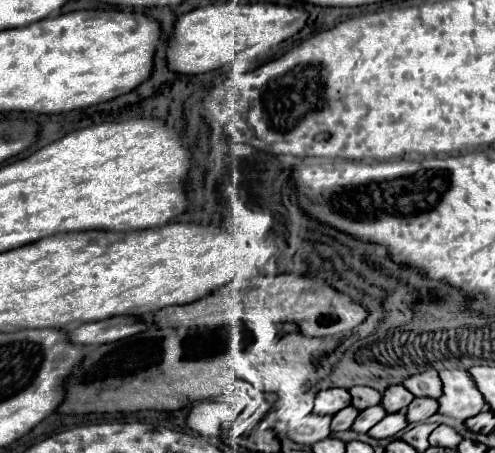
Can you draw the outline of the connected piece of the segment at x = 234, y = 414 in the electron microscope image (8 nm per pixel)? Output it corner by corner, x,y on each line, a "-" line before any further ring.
200,402
190,410
188,428
200,436
222,436
240,420
240,412
226,402

